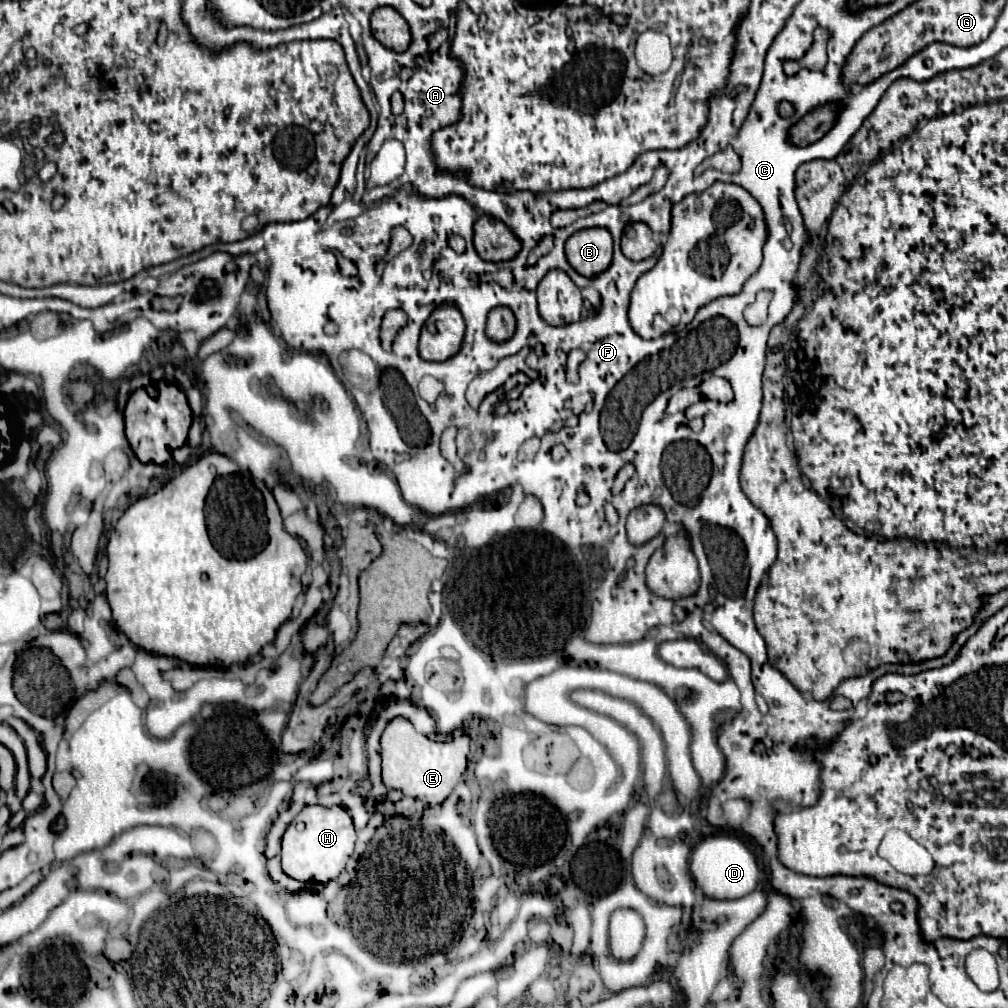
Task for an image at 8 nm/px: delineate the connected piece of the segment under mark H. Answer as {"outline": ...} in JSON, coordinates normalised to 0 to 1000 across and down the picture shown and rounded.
{"outline":[[[303,800],[281,827],[281,843],[279,843],[281,865],[297,875],[324,877],[342,863],[350,847],[350,839],[352,839],[352,821],[342,802]]]}

